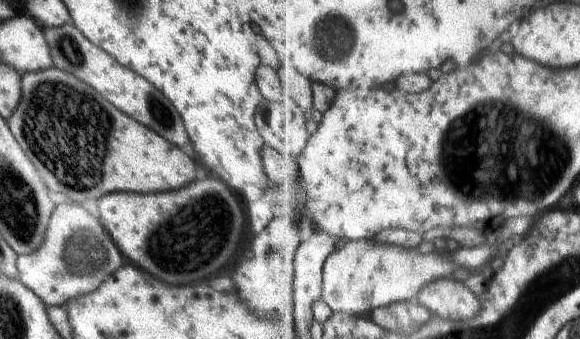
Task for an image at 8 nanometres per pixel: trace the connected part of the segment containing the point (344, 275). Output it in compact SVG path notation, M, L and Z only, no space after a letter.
M351 241L336 247L325 263L324 292L322 300L334 309L334 313L370 316L375 309L399 302L418 300L420 293L439 279L453 278L459 263L437 255L424 253L419 247L401 247L381 241Z

